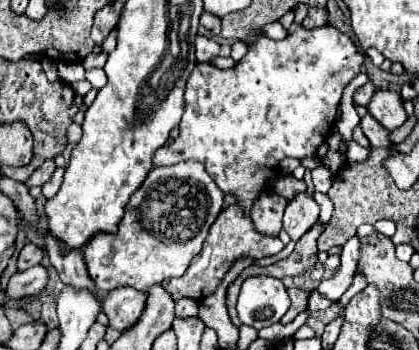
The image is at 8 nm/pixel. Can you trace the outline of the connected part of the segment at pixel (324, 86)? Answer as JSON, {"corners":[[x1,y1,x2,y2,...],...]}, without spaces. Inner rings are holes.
{"corners":[[337,27,303,29,289,33,283,41,261,35,249,53,231,69,217,69,209,63,197,63,185,85,185,113,179,123,179,137,153,155,153,167,175,165,179,161,199,161,225,195,233,195,243,213,249,215,255,199,277,177,279,163,285,157,311,157,327,139,335,125,337,107,345,85,359,73,363,55,353,41]]}

